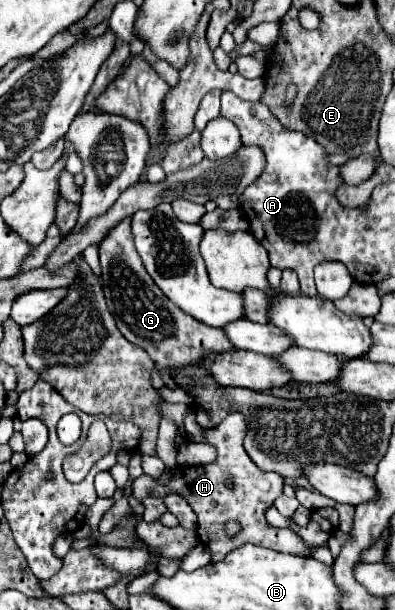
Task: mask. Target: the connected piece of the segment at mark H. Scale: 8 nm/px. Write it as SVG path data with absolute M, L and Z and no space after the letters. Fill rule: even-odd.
M231 412L218 426L205 430L205 438L209 444L213 444L219 452L217 460L207 466L193 466L193 468L177 468L173 474L173 482L167 486L159 486L157 480L149 478L147 474L139 476L133 482L133 494L137 500L143 500L147 496L157 496L165 498L165 494L175 492L181 494L191 508L195 510L199 524L197 524L197 534L201 542L209 548L211 560L221 562L229 552L245 546L245 544L257 544L263 548L271 548L277 552L285 554L295 554L295 556L311 556L311 548L305 544L305 540L291 532L291 530L281 530L273 528L265 520L265 510L275 502L277 496L283 494L283 478L275 472L263 472L259 470L253 460L247 456L243 447L243 438L245 438L247 425L245 416L240 412ZM233 446L233 448L231 448ZM243 462L243 464L241 464ZM231 478L235 482L233 488L225 486L225 480ZM227 520L241 520L243 522L243 532L235 538L227 538L223 524Z

